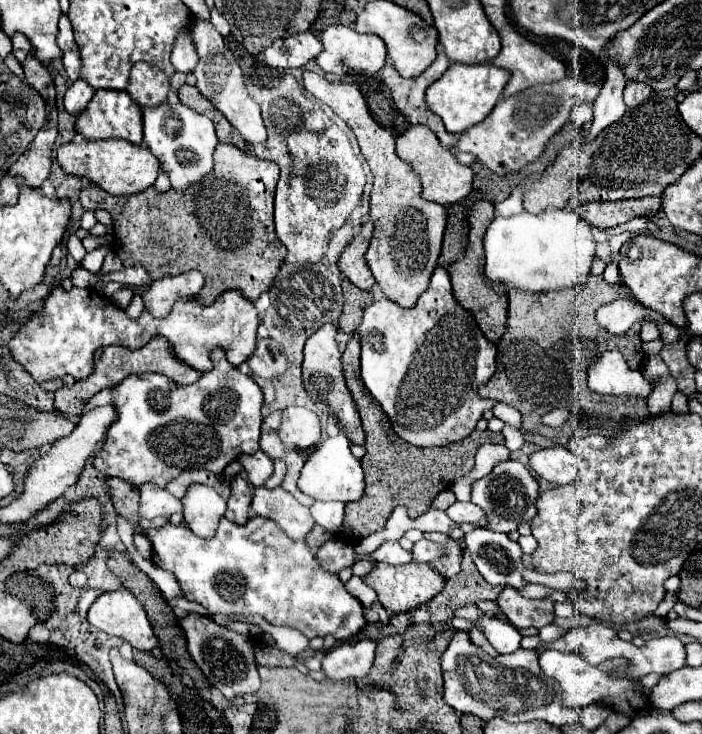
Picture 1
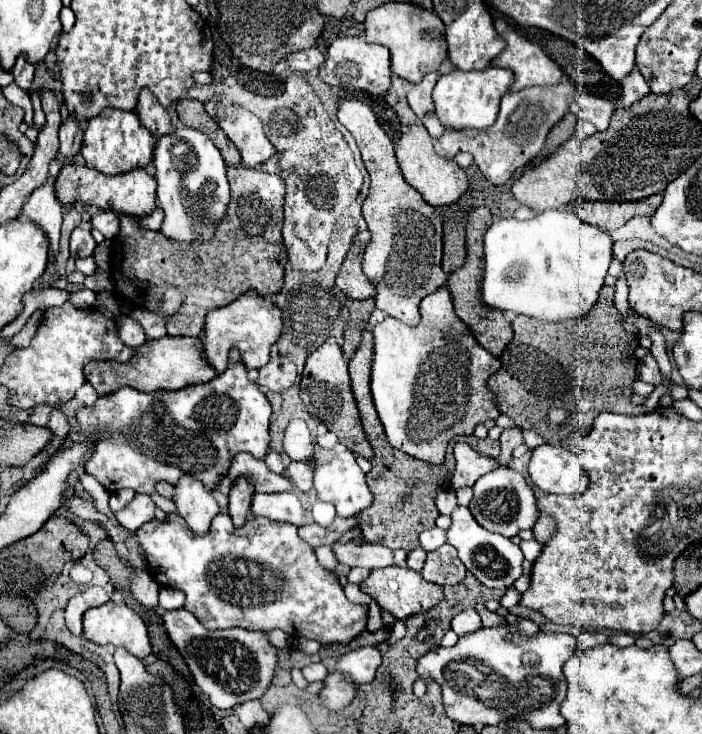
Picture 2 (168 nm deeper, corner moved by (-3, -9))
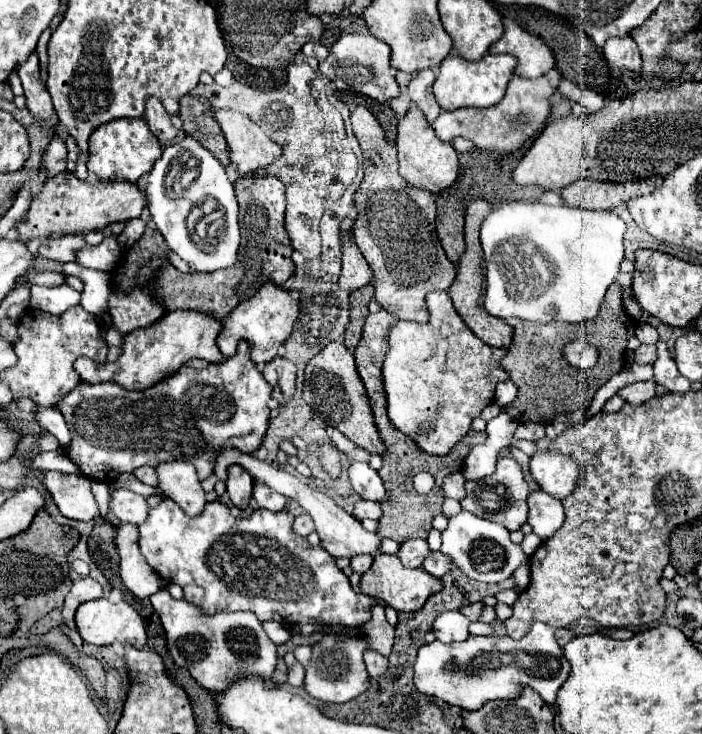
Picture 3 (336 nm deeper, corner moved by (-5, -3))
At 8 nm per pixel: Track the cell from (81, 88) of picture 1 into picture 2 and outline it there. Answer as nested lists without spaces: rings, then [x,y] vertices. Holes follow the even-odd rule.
[[[70,115],[68,121],[60,127],[60,149],[58,155],[64,157],[64,163],[72,163],[74,157],[80,153],[82,147],[82,127],[80,123]]]

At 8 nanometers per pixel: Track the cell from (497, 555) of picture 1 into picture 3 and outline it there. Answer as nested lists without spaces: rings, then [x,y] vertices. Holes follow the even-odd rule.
[[[460,511],[448,521],[448,527],[442,531],[442,553],[452,557],[454,565],[470,579],[484,581],[484,583],[498,583],[508,579],[514,569],[528,563],[522,547],[512,543],[510,533],[506,527],[492,523],[488,519],[476,517],[470,511]]]

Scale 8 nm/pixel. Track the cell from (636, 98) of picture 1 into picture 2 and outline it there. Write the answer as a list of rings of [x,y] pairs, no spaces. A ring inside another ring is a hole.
[[[634,65],[632,73],[628,73],[628,77],[624,77],[622,87],[624,87],[624,93],[622,93],[622,107],[630,107],[632,103],[640,101],[640,97],[644,97],[644,95],[648,95],[648,93],[650,93],[650,91],[648,91],[648,83],[644,81],[644,77],[642,77],[642,75],[640,75],[640,71],[636,69],[636,65]]]

